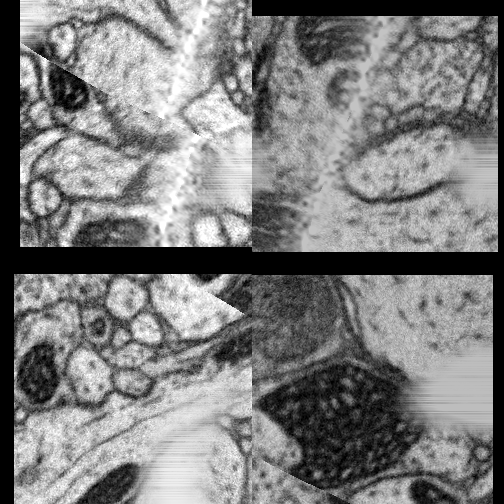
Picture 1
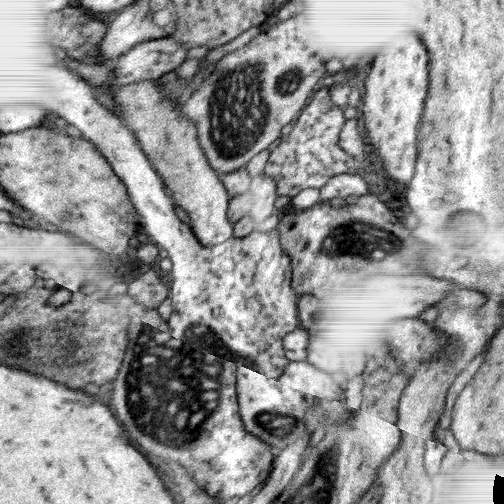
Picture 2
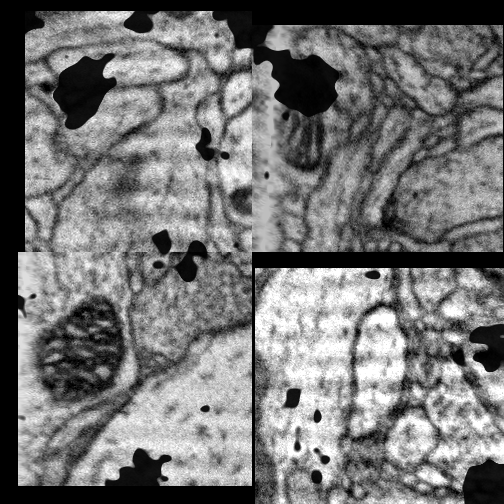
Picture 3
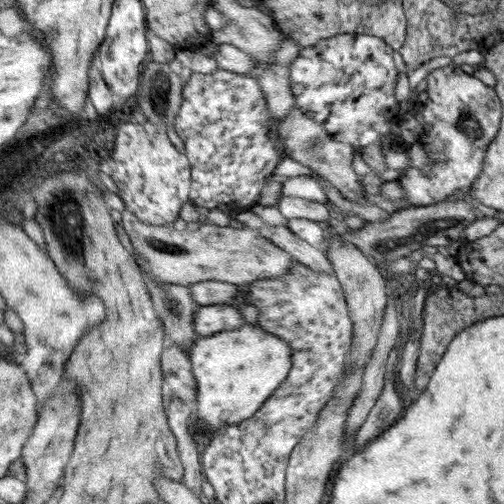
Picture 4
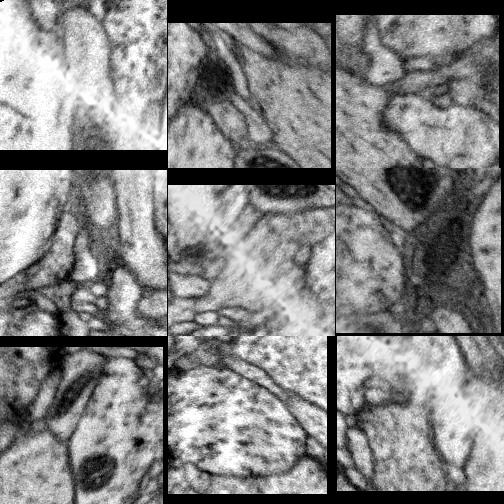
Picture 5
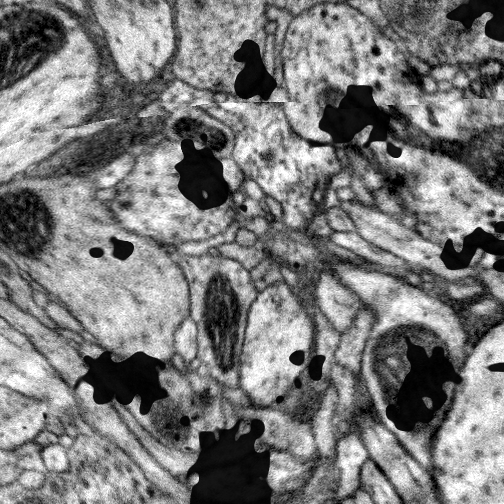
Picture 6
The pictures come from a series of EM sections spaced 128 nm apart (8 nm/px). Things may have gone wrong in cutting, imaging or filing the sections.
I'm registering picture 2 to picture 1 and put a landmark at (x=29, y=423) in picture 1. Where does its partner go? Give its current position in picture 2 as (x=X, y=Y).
(x=415, y=231)

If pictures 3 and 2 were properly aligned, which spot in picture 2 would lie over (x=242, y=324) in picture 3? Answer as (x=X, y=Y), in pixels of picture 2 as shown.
(x=11, y=350)

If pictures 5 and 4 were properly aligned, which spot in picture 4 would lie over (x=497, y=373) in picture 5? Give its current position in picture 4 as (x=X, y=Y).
(x=75, y=14)

